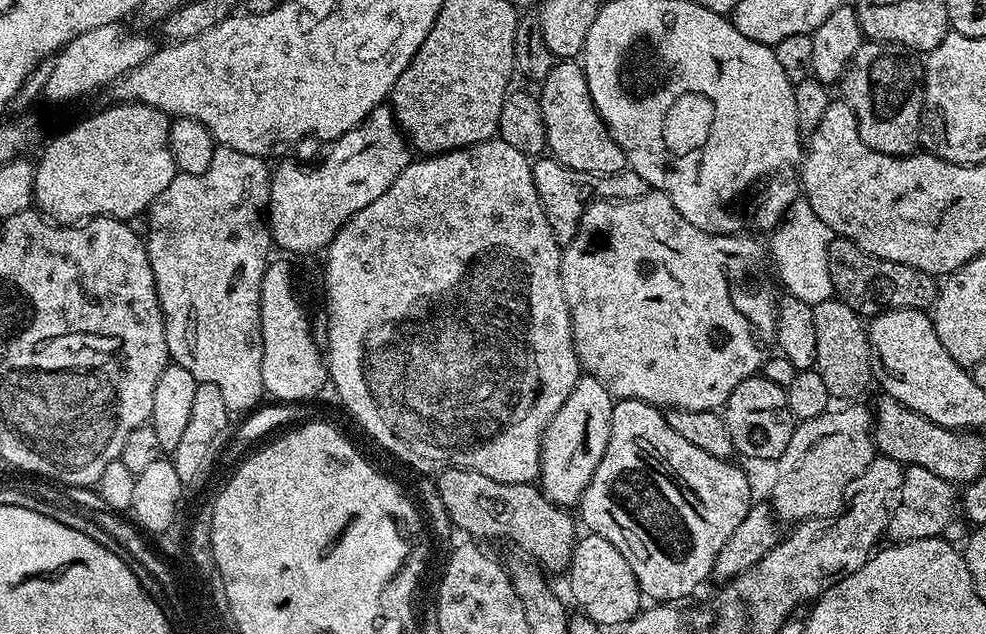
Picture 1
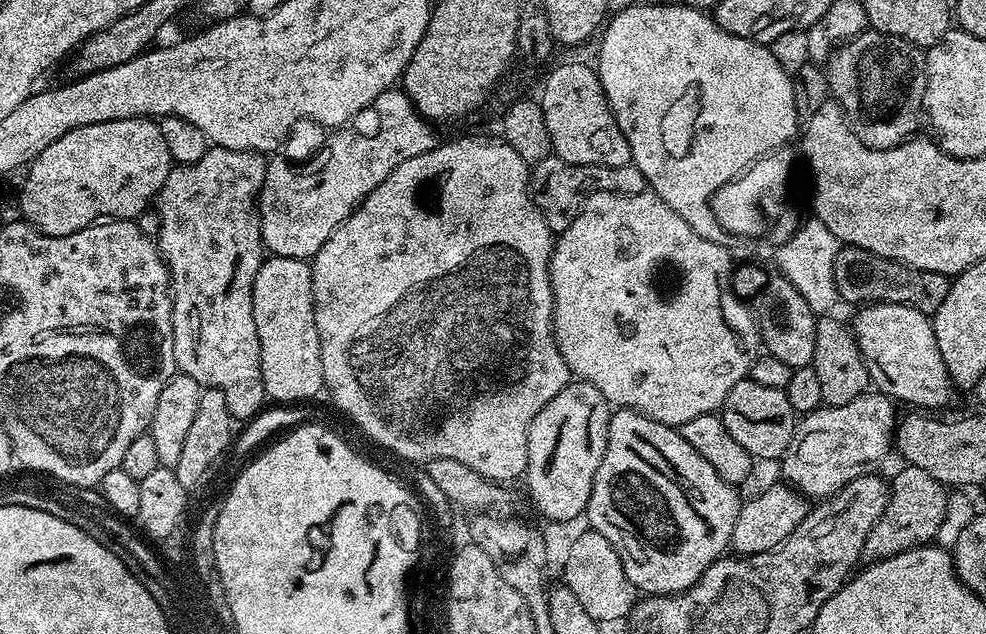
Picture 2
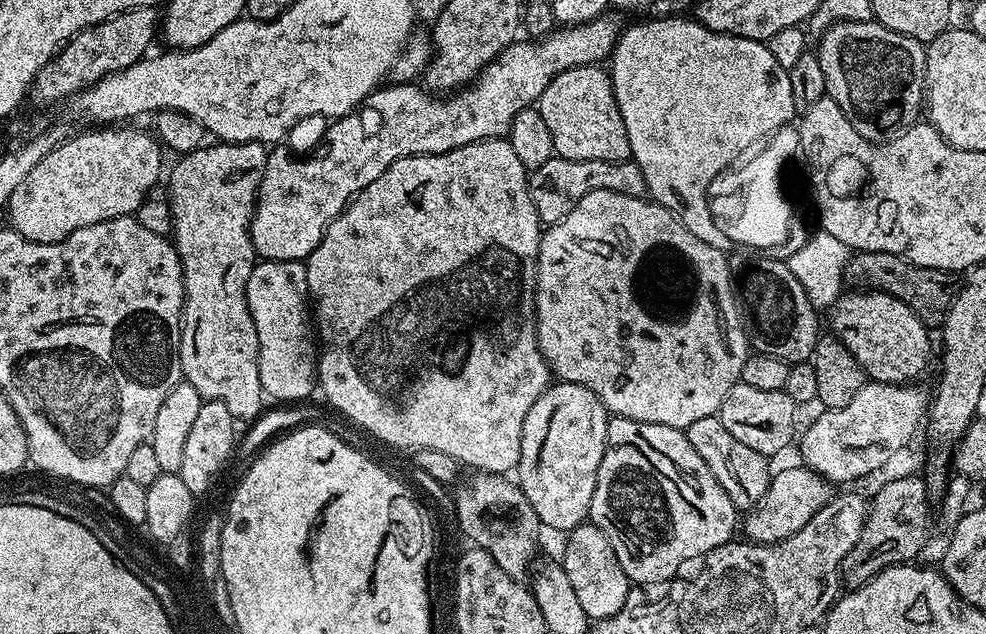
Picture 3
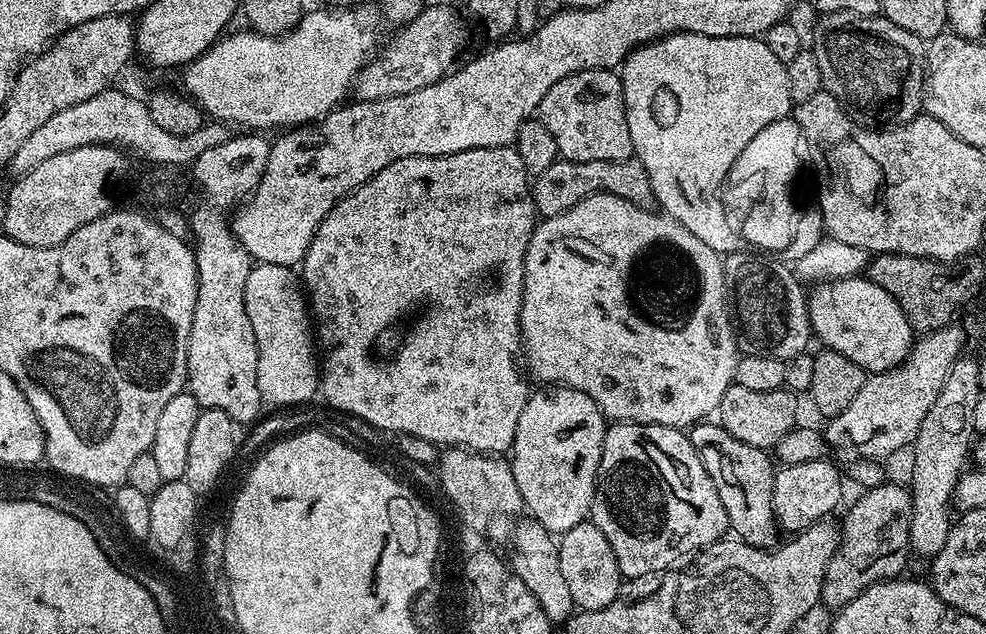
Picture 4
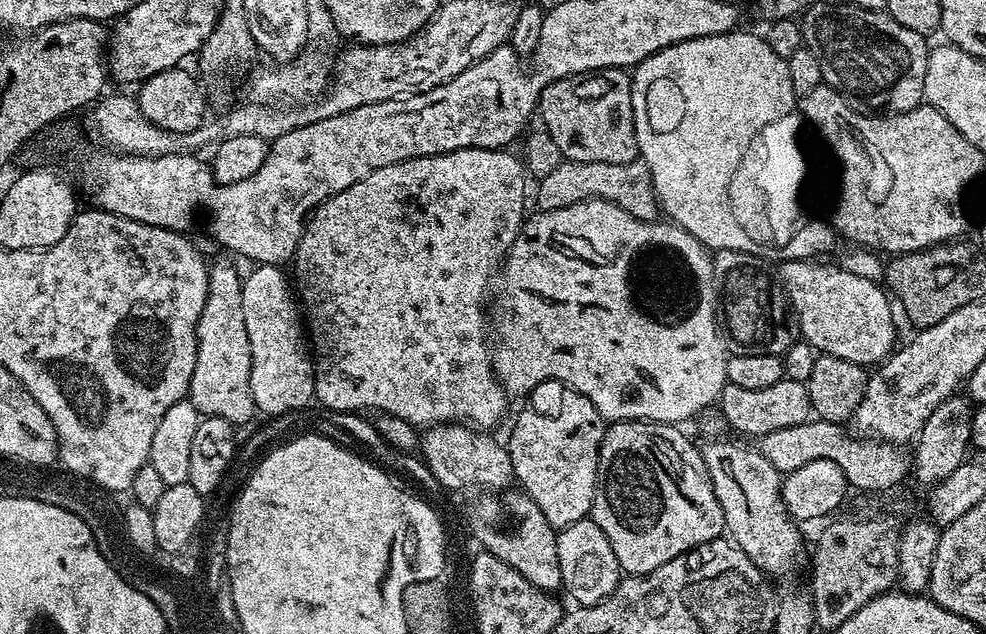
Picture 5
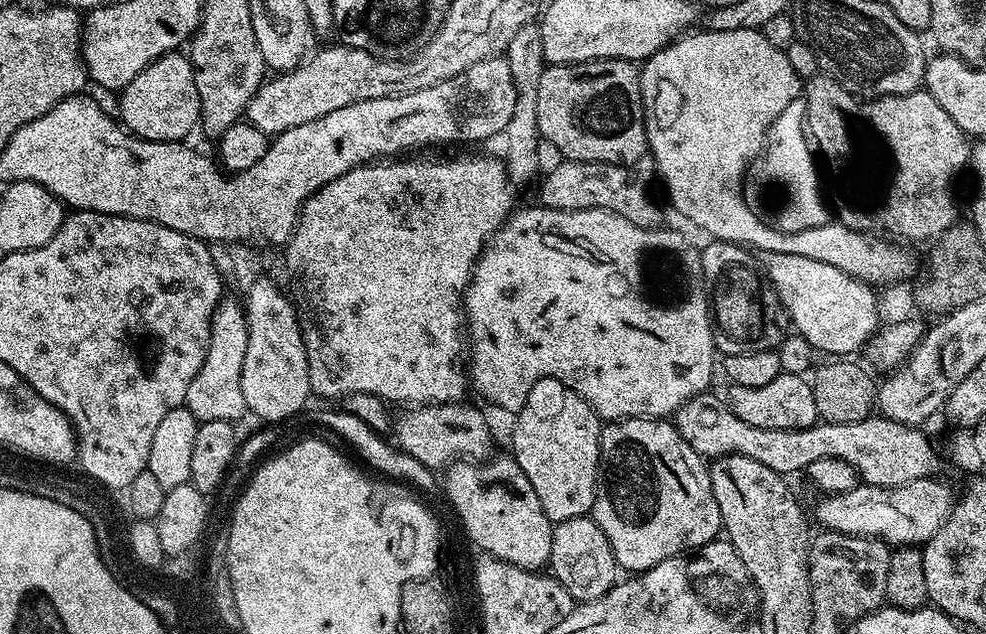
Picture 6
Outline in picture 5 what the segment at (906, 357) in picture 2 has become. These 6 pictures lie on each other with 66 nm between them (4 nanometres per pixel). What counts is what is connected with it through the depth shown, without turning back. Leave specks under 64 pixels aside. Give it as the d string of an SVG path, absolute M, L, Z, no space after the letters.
M801 258L779 265L778 280L794 313L799 335L817 353L846 358L846 362L876 366L887 360L898 344L889 293L877 281L858 278L858 274L850 274L842 266L816 263L820 262Z

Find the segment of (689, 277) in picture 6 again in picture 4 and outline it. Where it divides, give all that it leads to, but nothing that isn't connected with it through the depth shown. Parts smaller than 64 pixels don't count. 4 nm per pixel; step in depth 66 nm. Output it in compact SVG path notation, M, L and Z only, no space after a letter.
M595 192L595 193L594 193L594 195L592 195L592 196L587 196L587 197L586 197L586 198L582 198L582 199L581 199L581 200L579 200L579 201L578 201L578 203L577 203L577 204L575 204L575 205L574 205L574 206L570 206L570 207L569 207L569 208L568 208L568 209L566 209L566 210L565 210L565 212L563 212L563 213L562 213L562 214L558 214L558 215L557 215L557 216L546 216L546 217L543 217L543 219L541 219L541 220L540 220L540 221L539 221L539 223L537 223L537 225L536 225L536 227L535 227L535 228L533 228L533 229L532 229L532 237L531 237L531 238L530 238L530 242L529 242L529 243L528 243L528 248L527 248L527 250L526 250L526 258L525 258L525 259L524 259L524 305L523 305L523 306L522 306L522 310L521 310L521 311L520 311L520 331L521 331L521 333L522 333L522 356L523 356L523 359L524 359L524 360L525 360L525 361L526 361L526 368L527 368L527 371L528 371L528 372L529 372L529 373L531 373L531 372L530 372L530 371L532 371L532 372L533 372L533 374L534 374L534 375L536 375L536 376L537 376L537 378L538 378L538 379L540 379L540 380L541 380L541 382L542 382L542 383L541 383L541 385L544 385L544 386L563 386L563 387L565 387L565 388L573 388L573 389L574 389L574 390L578 390L578 391L579 391L579 392L585 392L585 394L586 394L586 395L588 395L588 396L589 396L589 398L591 398L591 399L592 399L592 400L593 400L593 402L594 402L594 403L596 403L596 405L598 405L598 406L599 406L599 407L600 407L600 410L601 410L601 412L603 412L603 413L604 413L604 415L605 415L605 417L607 417L607 419L608 419L608 420L609 420L609 421L612 421L612 422L627 422L627 423L629 423L629 424L657 424L657 425L658 425L658 426L670 426L670 427L671 427L671 428L678 428L678 429L681 429L681 430L688 430L688 429L691 429L691 427L692 427L692 425L694 425L694 424L698 424L698 423L701 423L701 422L704 422L704 421L707 421L707 420L708 420L708 419L709 419L709 417L711 417L711 416L708 416L708 415L710 415L710 414L711 414L711 412L712 412L712 415L713 415L713 413L715 413L715 412L716 412L716 411L717 411L717 409L719 409L719 406L720 406L720 403L721 403L721 402L722 402L722 394L726 394L726 390L727 390L727 389L728 389L728 388L729 388L729 387L730 387L730 386L731 386L731 385L732 385L732 383L733 383L733 382L734 382L734 370L735 370L735 369L736 369L736 362L737 362L737 359L738 359L738 336L737 336L737 333L736 333L736 332L735 332L735 331L734 331L734 320L733 320L733 317L732 317L732 316L731 316L731 315L730 315L730 297L729 297L729 294L728 294L728 287L727 287L727 286L726 286L726 282L725 282L725 281L724 281L724 262L723 262L723 259L722 259L722 256L721 256L721 253L718 253L718 252L715 252L715 251L714 251L714 250L710 250L710 246L706 246L706 242L701 242L701 241L700 241L700 240L699 240L699 239L698 239L698 238L694 238L694 234L690 234L690 230L686 230L686 226L682 226L682 225L681 225L681 224L679 224L679 223L678 223L678 222L677 222L677 221L676 221L676 219L675 219L675 218L673 218L673 216L670 216L670 215L667 215L667 214L665 214L665 213L664 213L664 212L663 212L663 211L660 211L660 210L655 210L655 211L656 211L656 212L652 212L652 211L653 211L653 209L652 209L652 208L651 208L651 207L646 207L646 208L639 208L639 207L638 207L638 205L636 205L636 204L631 204L631 203L630 203L630 202L626 202L626 198L618 198L618 197L617 197L617 196L615 196L615 195L614 195L614 194L606 194L606 193L605 193L605 192Z

